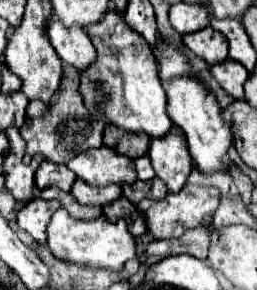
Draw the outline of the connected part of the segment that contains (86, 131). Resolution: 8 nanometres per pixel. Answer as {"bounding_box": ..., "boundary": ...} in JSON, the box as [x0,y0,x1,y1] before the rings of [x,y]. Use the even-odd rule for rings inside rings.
{"bounding_box":[21,66,105,192],"boundary":[[[73,66],[63,68],[63,78],[57,88],[57,92],[51,96],[49,104],[43,104],[41,100],[31,100],[25,114],[25,124],[21,128],[21,136],[27,142],[25,162],[29,162],[35,154],[43,154],[45,162],[41,162],[39,170],[35,172],[35,184],[39,190],[49,186],[59,186],[65,192],[71,190],[75,182],[75,174],[65,168],[65,164],[77,156],[77,152],[85,152],[89,148],[99,148],[103,142],[103,128],[105,128],[105,116],[101,112],[93,114],[83,104],[83,98],[79,94],[79,70]]]}

